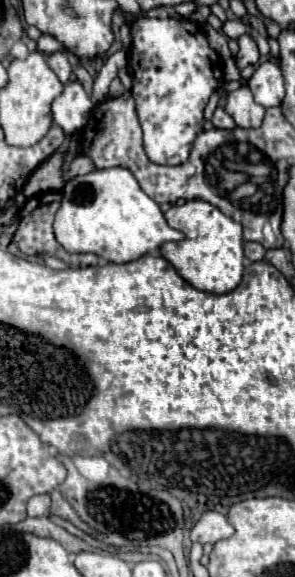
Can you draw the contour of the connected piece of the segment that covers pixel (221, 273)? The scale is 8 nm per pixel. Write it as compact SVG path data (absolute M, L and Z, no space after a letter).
M190 200L182 206L172 206L166 212L166 220L172 228L184 232L184 240L180 244L166 242L160 246L160 254L168 260L176 272L196 290L212 292L212 294L226 294L232 292L238 282L242 280L244 270L244 248L242 248L242 226L224 216L216 206Z

